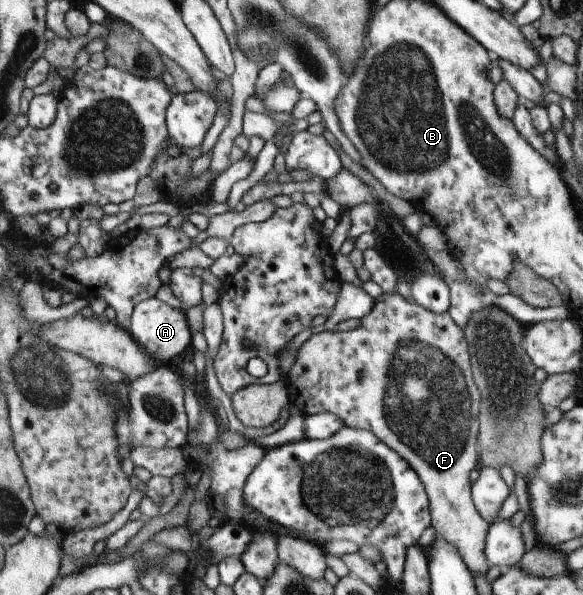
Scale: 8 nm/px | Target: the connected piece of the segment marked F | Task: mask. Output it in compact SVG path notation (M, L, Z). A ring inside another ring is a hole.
M386 294L378 297L374 310L362 319L362 326L356 330L349 331L322 331L311 336L308 342L298 351L298 358L296 364L292 366L290 374L287 377L288 396L290 396L290 405L296 405L296 408L306 416L316 416L322 413L332 413L339 416L346 424L346 427L356 429L368 430L375 433L380 440L384 441L390 448L396 450L403 456L419 473L420 478L426 485L429 499L431 500L432 526L434 526L438 533L446 540L451 541L460 549L460 554L467 561L468 568L471 568L473 576L480 576L486 574L490 568L490 562L487 558L487 536L488 531L491 530L491 524L484 518L483 513L475 505L475 499L472 496L472 470L480 469L480 455L479 455L479 430L481 427L481 410L480 406L483 403L483 396L481 395L479 385L476 384L473 373L473 364L471 361L471 348L469 347L467 336L463 328L456 324L452 318L451 312L444 312L444 314L436 314L421 304L410 302L406 300L402 294Z

